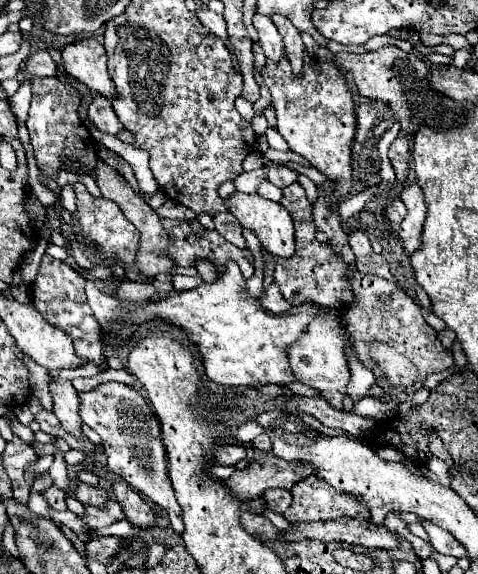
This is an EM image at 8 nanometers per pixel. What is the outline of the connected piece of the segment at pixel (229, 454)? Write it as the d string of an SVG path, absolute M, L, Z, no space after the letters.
M221 445L215 451L215 463L221 463L221 465L235 465L241 459L245 459L243 445Z

